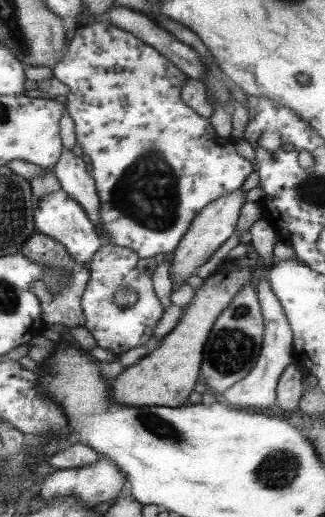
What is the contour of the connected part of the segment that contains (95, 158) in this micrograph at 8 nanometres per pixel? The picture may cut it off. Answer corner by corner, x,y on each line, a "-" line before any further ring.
99,18
92,23
79,26
75,36
72,38
68,53
54,66
53,77
62,81
68,87
68,94
64,101
70,119
74,121
74,131
76,141
92,160
91,175
95,179
96,188
99,191
99,199
102,201
100,210
100,228
96,228
99,235
103,237
104,243
112,243
120,247
127,247
135,251
139,258
154,257
158,253
174,253
179,247
179,243
184,235
191,230
191,224
208,204
224,198
226,195
236,192
246,181
248,175
256,170
254,163
247,161
238,155
233,145
227,145
212,127
209,118
206,118
191,108
182,98
183,87
189,82
189,77
179,67
175,66
171,60
164,56
157,48
151,44
144,43
132,32
127,32
123,28
116,27
106,18

